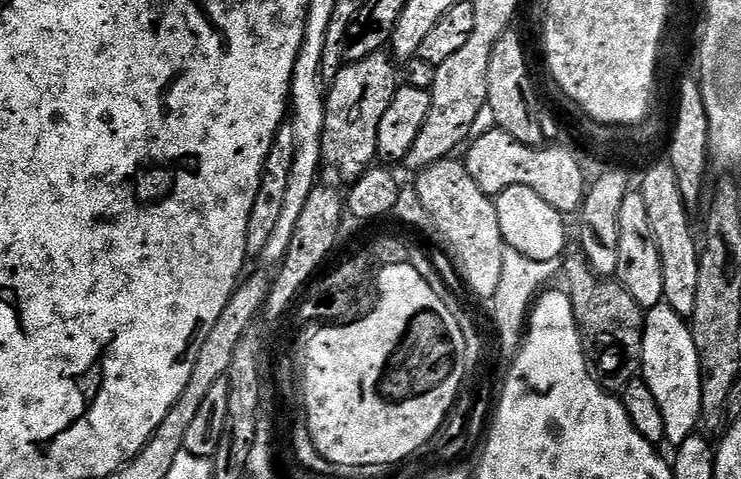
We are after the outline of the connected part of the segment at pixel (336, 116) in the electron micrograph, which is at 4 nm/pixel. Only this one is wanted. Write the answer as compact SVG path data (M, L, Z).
M387 51L366 54L366 58L345 63L327 85L321 161L327 171L329 168L337 176L337 181L355 182L373 167L377 159L378 122L382 122L382 114L386 114L386 106L390 106L398 87L395 66Z

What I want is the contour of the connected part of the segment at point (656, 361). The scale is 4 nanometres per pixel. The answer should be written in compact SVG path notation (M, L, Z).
M661 302L645 311L640 376L662 411L665 441L676 447L695 433L701 421L701 376L698 354L689 323L668 304Z

